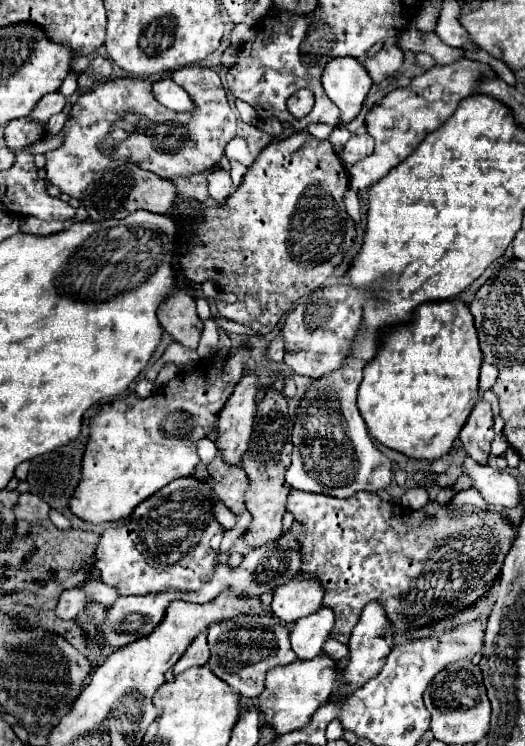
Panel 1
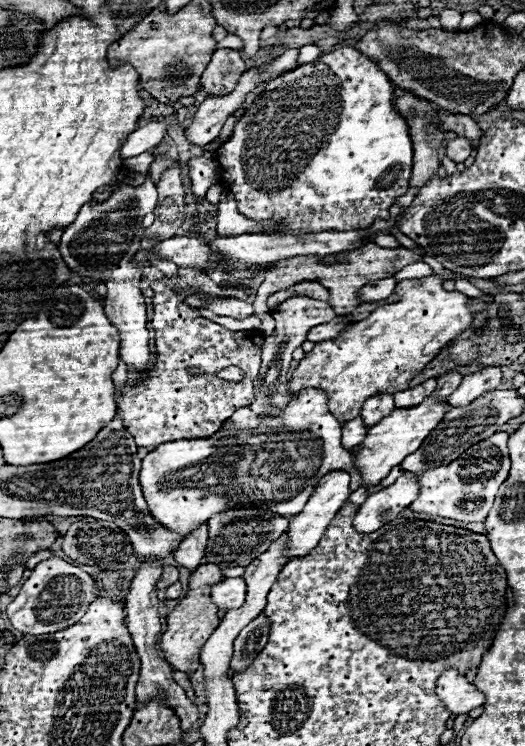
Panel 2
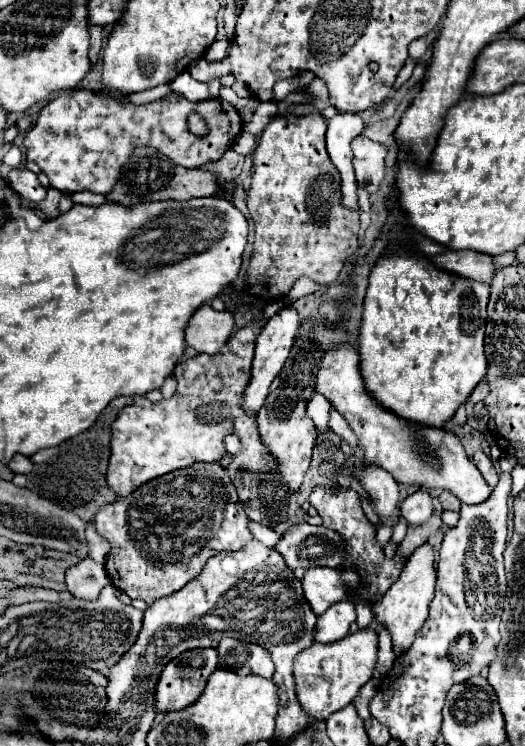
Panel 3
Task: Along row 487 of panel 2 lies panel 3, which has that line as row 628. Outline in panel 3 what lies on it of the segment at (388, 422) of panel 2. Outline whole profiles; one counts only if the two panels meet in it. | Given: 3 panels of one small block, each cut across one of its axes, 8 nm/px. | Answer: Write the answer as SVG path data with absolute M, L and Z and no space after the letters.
M372 628L358 630L332 644L312 644L294 660L294 678L300 706L316 720L326 720L332 712L350 704L360 688L372 678L378 660L378 634Z

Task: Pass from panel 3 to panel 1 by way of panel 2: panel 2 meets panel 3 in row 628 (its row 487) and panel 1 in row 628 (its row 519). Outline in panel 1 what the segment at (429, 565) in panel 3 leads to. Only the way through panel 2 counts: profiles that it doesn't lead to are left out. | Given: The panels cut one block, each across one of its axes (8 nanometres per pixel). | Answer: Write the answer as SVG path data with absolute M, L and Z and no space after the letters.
M378 600L368 602L360 616L360 622L352 630L352 636L348 642L350 658L344 666L342 682L352 684L352 688L360 688L362 684L366 684L372 676L376 676L380 672L380 668L384 668L384 660L388 658L392 644L394 644L394 624L392 624L392 620L388 620L388 614L384 612L384 604L380 604Z

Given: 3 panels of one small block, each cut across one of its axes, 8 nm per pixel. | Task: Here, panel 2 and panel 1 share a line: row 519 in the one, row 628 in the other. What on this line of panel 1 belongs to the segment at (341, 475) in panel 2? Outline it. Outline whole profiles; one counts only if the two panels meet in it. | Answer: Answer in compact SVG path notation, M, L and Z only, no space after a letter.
M320 608L318 612L300 618L290 628L290 642L300 660L310 660L322 654L326 640L334 628L334 612L330 608Z

